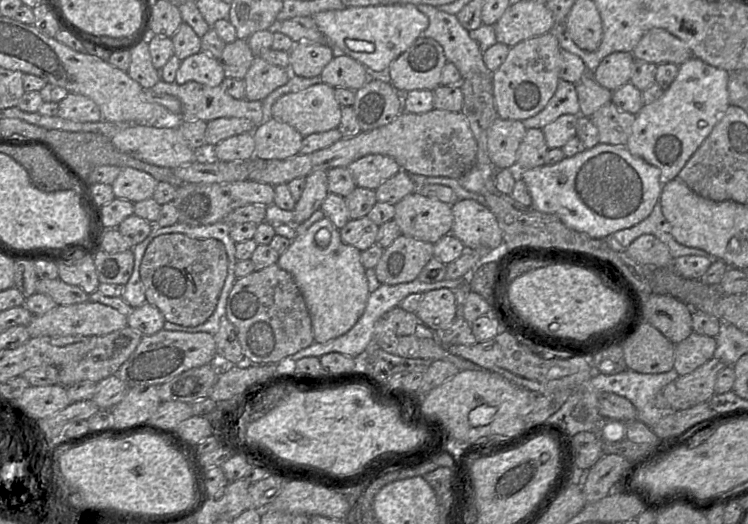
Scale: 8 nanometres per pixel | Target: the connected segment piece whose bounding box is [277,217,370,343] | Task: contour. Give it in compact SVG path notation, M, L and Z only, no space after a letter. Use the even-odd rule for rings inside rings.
M326 217L312 224L305 233L297 234L288 250L281 254L277 265L286 270L295 280L309 311L314 341L325 343L348 332L360 319L369 297L366 268L361 262L361 251L345 244L339 229Z

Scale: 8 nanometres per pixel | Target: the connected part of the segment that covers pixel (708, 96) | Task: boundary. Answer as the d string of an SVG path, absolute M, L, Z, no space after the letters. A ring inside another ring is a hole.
M692 57L679 65L676 78L669 88L663 91L661 97L651 104L644 104L635 115L635 121L626 143L626 148L632 155L640 157L660 169L659 178L662 185L678 177L679 172L693 153L724 116L730 106L728 97L729 79L730 73L728 71L713 67L696 57Z

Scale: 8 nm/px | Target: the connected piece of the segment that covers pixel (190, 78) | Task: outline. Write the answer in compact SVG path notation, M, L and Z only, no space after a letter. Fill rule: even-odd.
M201 51L181 61L175 82L177 84L197 82L208 87L216 87L221 85L225 78L218 59Z

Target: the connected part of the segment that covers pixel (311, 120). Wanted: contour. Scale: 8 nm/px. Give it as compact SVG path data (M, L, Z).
M321 83L278 99L272 107L273 118L289 124L303 137L337 129L341 119L341 106L334 97L334 88Z

